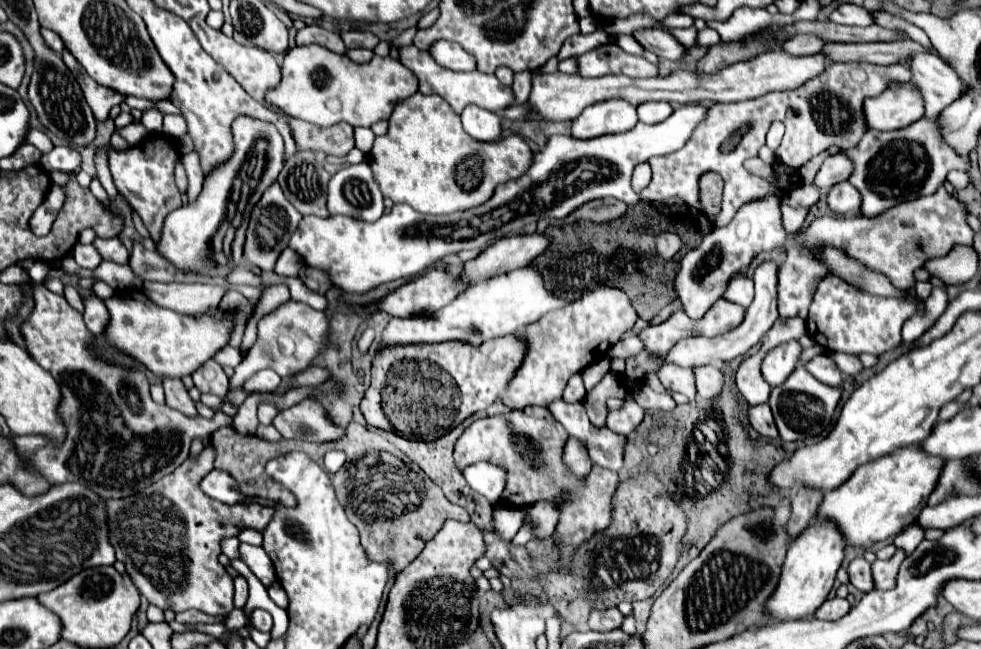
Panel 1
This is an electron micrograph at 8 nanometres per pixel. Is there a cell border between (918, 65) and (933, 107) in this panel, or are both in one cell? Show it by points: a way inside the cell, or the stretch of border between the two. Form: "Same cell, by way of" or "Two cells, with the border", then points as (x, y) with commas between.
Same cell, by way of (929, 77), (932, 98)

